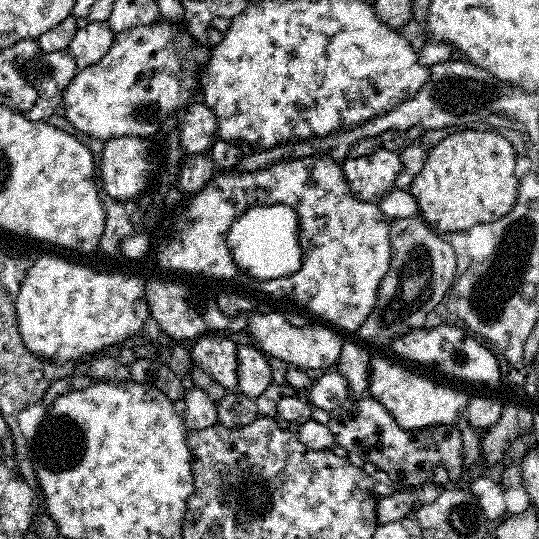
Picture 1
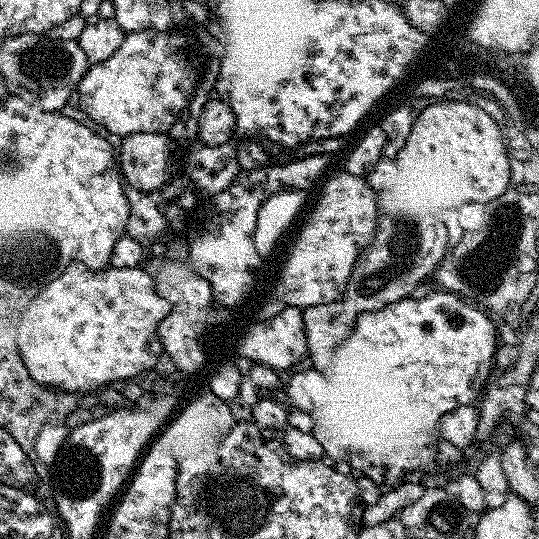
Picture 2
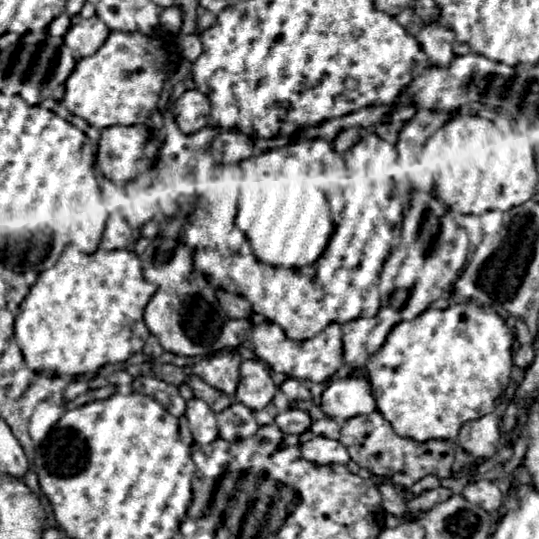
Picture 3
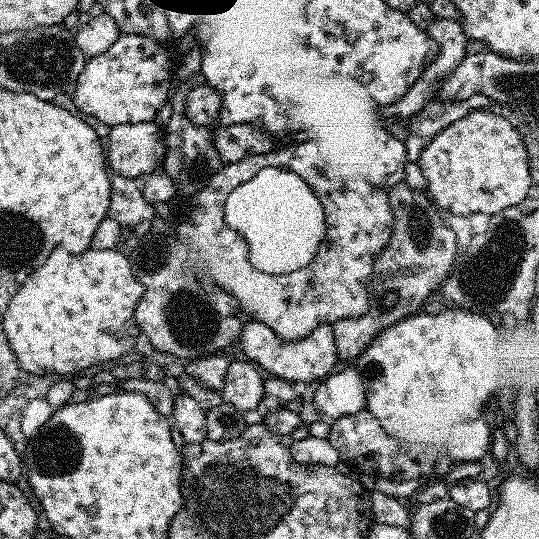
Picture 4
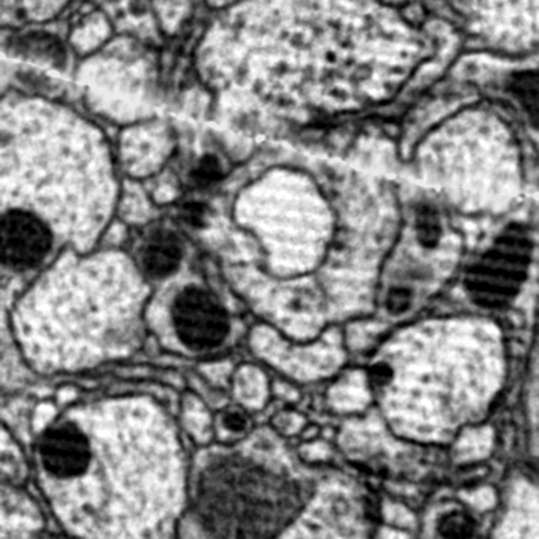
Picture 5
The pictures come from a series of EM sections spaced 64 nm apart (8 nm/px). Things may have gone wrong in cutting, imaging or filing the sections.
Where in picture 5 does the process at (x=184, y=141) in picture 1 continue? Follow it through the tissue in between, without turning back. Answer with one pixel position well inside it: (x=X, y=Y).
(x=194, y=101)

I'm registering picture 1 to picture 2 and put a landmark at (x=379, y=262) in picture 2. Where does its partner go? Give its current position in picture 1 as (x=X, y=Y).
(x=392, y=293)

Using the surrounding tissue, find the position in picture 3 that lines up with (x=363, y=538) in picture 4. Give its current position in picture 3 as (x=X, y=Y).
(x=373, y=536)

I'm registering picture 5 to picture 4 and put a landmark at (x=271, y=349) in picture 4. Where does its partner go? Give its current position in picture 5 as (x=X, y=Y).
(x=279, y=351)

